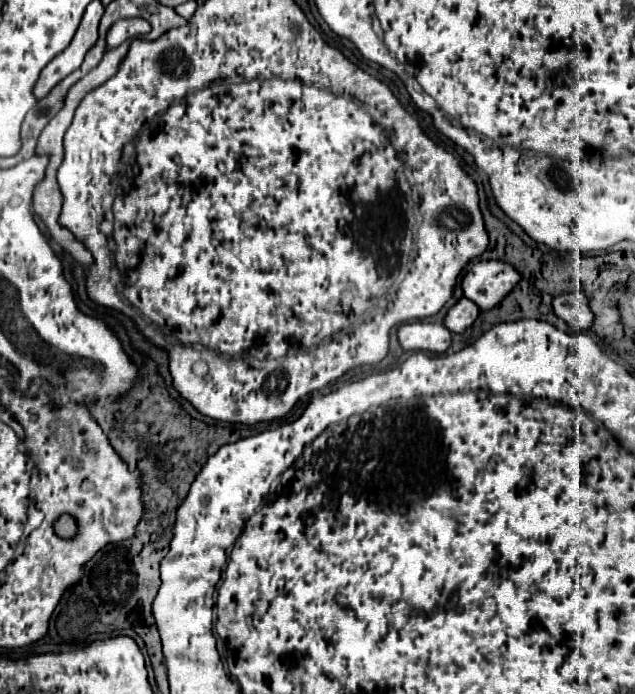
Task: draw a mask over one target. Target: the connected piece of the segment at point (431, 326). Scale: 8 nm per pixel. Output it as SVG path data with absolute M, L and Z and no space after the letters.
M403 323L397 327L397 339L403 349L443 353L451 345L451 333L441 323Z

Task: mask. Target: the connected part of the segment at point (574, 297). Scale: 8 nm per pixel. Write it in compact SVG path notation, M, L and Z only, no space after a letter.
M581 291L557 295L553 299L553 311L557 317L565 319L575 333L591 327L591 323L593 323L593 313L589 309L587 297Z

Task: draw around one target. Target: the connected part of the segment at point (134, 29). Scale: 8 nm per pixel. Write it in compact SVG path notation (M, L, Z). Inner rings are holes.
M137 17L135 19L121 19L107 33L107 51L119 47L125 39L145 35L149 31L151 31L151 25L143 19L137 19Z

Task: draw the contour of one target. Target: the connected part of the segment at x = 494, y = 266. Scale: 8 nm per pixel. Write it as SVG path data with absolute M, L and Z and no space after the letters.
M489 259L477 261L461 279L461 289L467 299L479 305L479 309L493 309L519 281L519 273L503 261Z

